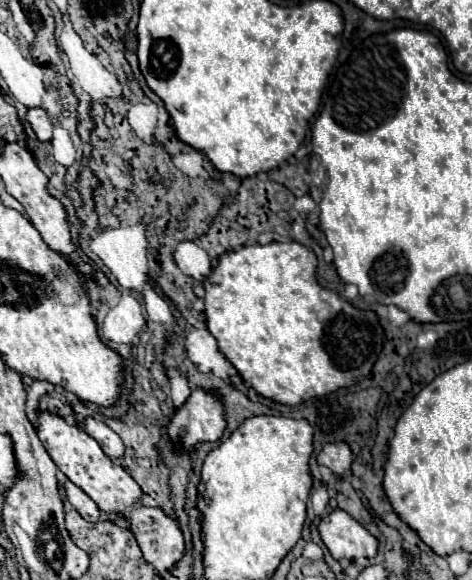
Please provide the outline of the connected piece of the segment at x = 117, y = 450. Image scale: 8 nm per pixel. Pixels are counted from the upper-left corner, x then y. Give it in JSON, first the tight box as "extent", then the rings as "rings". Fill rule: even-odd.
{"extent":[83,418,125,460],"rings":[[[87,418],[83,422],[83,428],[85,432],[95,438],[99,442],[99,446],[103,448],[103,452],[111,458],[111,460],[117,460],[125,454],[125,446],[123,446],[123,440],[119,438],[117,432],[113,432],[107,424],[103,424],[101,420],[95,420],[95,418]]]}

